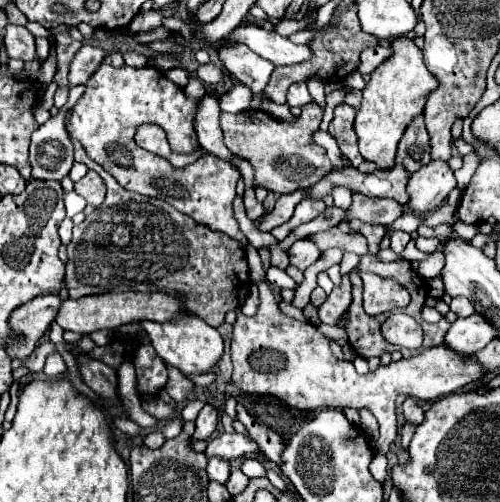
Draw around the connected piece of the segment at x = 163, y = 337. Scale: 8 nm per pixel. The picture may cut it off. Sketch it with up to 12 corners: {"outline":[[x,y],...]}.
{"outline":[[200,317],[142,321],[158,357],[202,375],[224,355]]}

